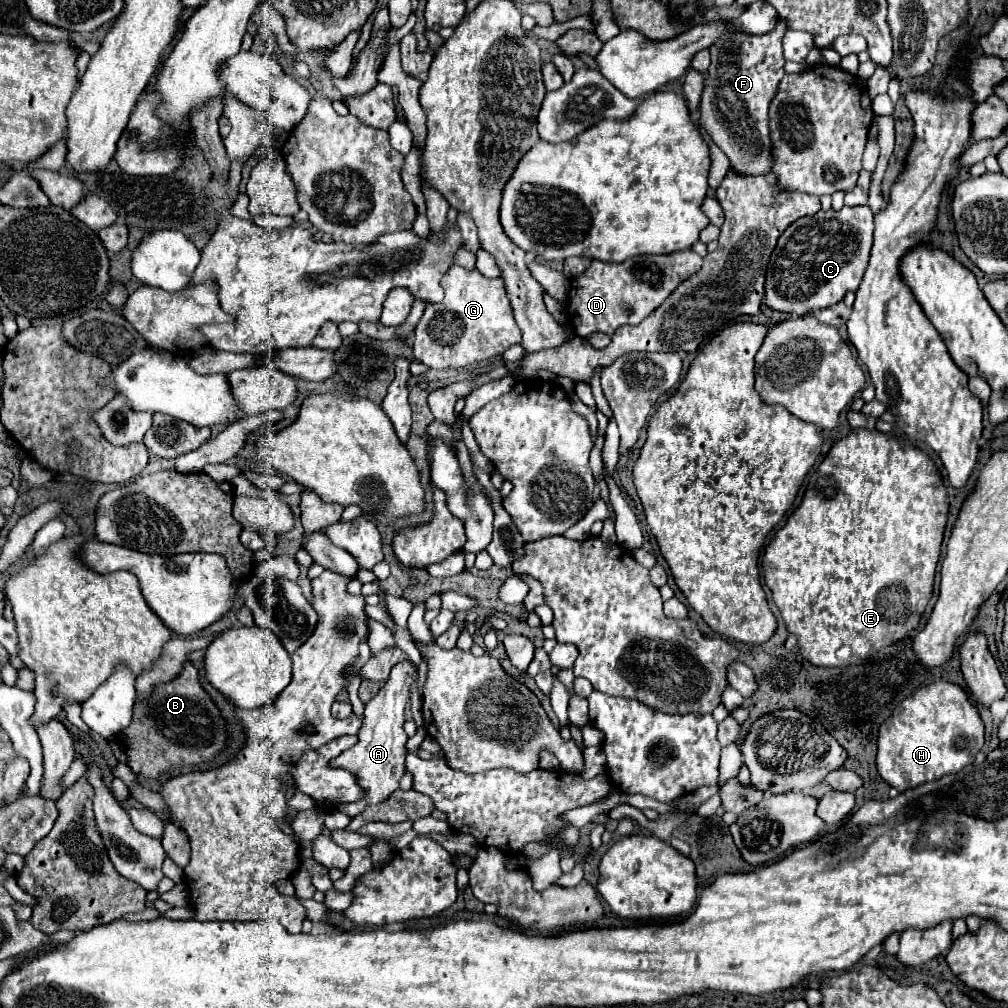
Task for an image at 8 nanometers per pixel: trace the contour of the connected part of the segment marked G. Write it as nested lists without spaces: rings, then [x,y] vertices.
[[[452,266],[442,278],[446,292],[440,304],[428,306],[414,330],[414,358],[434,370],[464,368],[480,360],[504,354],[510,346],[520,344],[520,328],[514,322],[512,306],[502,278],[486,278],[478,270]]]

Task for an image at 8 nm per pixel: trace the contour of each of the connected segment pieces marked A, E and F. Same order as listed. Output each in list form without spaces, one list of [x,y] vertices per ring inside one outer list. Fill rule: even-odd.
[[[400,662],[394,666],[390,672],[388,682],[380,688],[380,692],[366,704],[364,712],[364,722],[358,732],[360,742],[354,748],[348,748],[344,754],[340,754],[334,764],[346,770],[352,770],[358,776],[358,784],[366,790],[366,800],[368,804],[378,804],[384,802],[396,788],[398,782],[406,770],[404,766],[404,756],[406,756],[406,732],[404,732],[404,708],[410,702],[410,684],[412,684],[412,664]]]
[[[852,430],[848,436],[840,438],[834,442],[818,470],[810,476],[802,504],[796,508],[796,512],[788,518],[786,526],[776,532],[772,542],[768,544],[762,560],[762,570],[764,570],[764,582],[772,592],[774,604],[778,606],[782,620],[788,628],[790,634],[798,638],[800,652],[806,660],[810,660],[816,666],[850,666],[850,664],[860,664],[864,662],[870,654],[876,650],[882,650],[886,646],[896,644],[902,640],[910,630],[914,630],[920,622],[920,616],[932,598],[932,584],[934,584],[934,574],[936,574],[936,564],[940,560],[942,552],[942,538],[944,538],[944,528],[946,528],[946,516],[948,516],[948,494],[942,484],[942,476],[932,462],[932,458],[922,452],[920,448],[912,446],[908,440],[894,438],[892,434],[884,434],[878,430]],[[846,646],[850,650],[848,656],[840,656],[840,648]]]
[[[780,20],[776,28],[768,34],[744,34],[732,32],[724,34],[720,42],[710,46],[712,64],[706,72],[706,86],[702,90],[700,108],[698,108],[698,124],[710,134],[714,144],[728,156],[730,170],[740,176],[764,176],[772,170],[772,144],[768,130],[768,106],[776,96],[776,88],[782,80],[784,72],[784,56],[782,56],[782,36],[786,32],[786,22]]]

